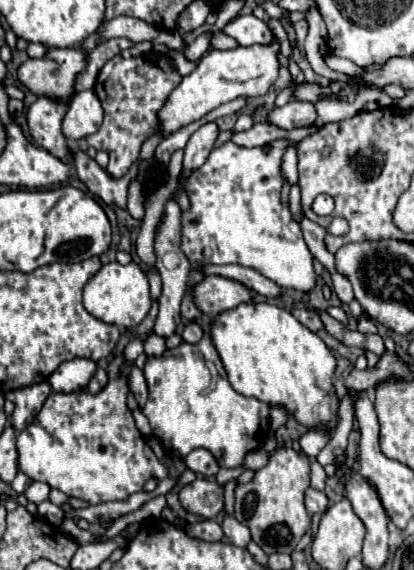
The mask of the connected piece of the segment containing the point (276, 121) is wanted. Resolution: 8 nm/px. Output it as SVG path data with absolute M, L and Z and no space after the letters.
M291 100L285 106L273 106L267 112L267 124L277 126L281 130L309 126L309 124L313 124L315 118L317 118L315 106L303 104L301 100Z

